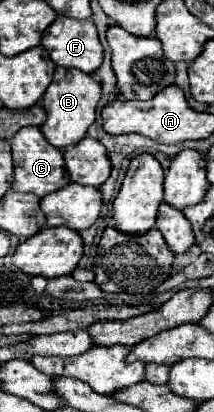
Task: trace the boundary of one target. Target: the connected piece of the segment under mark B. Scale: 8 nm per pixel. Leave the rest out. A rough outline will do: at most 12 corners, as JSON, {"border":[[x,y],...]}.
{"border":[[57,68],[43,94],[43,136],[81,142],[95,122],[101,84]]}

